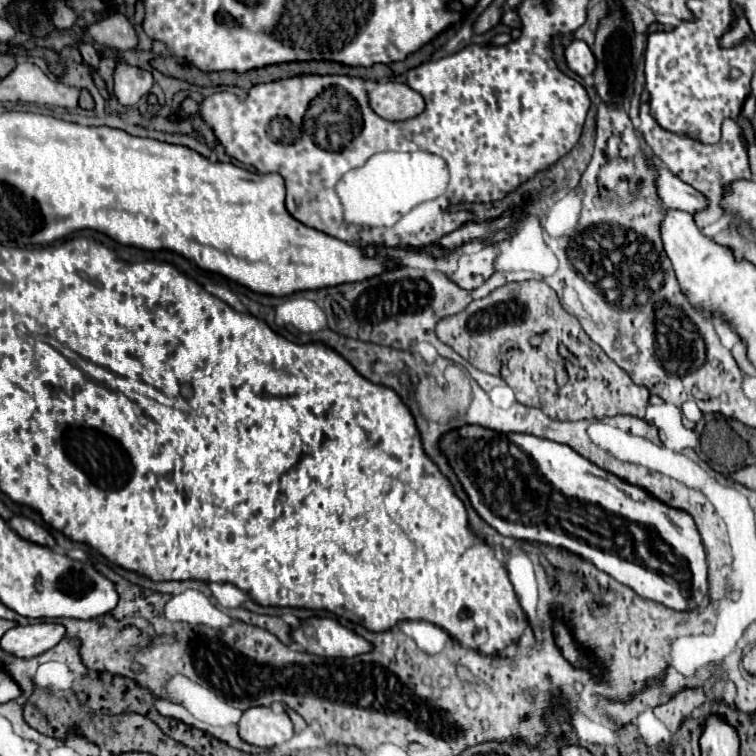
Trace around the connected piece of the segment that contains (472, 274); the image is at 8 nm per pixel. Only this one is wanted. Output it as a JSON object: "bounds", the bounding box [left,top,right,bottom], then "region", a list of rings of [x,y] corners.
{"bounds":[449,245,497,289],"region":[[[481,245],[471,253],[463,253],[459,269],[449,277],[463,289],[477,289],[485,279],[493,275],[493,259],[497,257],[495,245]]]}

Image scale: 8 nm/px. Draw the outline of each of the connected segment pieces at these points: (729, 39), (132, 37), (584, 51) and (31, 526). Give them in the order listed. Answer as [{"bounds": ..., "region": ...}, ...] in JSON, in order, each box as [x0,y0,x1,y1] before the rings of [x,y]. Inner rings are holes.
[{"bounds":[721,5,753,47],"region":[[[733,5],[733,11],[735,11],[735,17],[737,17],[737,19],[735,19],[735,23],[733,23],[733,29],[723,35],[721,47],[737,45],[737,43],[745,41],[747,37],[753,39],[753,33],[751,33],[751,29],[749,29],[749,25],[747,25],[747,21],[745,21],[745,17],[743,17],[743,11],[741,11],[737,5]]]},{"bounds":[85,15,137,51],"region":[[[111,15],[99,23],[93,23],[89,25],[89,29],[85,29],[85,35],[91,41],[99,45],[107,45],[117,51],[127,51],[137,47],[135,29],[125,15]]]},{"bounds":[565,39,597,77],"region":[[[575,39],[571,45],[567,45],[565,57],[567,57],[569,67],[575,73],[579,73],[581,77],[587,77],[587,75],[591,75],[595,71],[597,61],[595,61],[595,55],[593,55],[593,51],[589,49],[589,45],[585,41]]]},{"bounds":[9,517,55,547],"region":[[[13,517],[13,519],[9,521],[9,525],[11,525],[11,529],[13,529],[17,535],[21,535],[23,539],[27,539],[27,541],[31,541],[31,543],[37,543],[37,545],[43,545],[43,547],[53,547],[53,545],[55,545],[53,535],[51,535],[47,529],[35,525],[31,519]]]}]

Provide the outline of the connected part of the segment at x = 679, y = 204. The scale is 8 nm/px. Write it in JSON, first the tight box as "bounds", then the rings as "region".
{"bounds":[655,161,709,213],"region":[[[655,161],[655,165],[659,169],[657,191],[659,191],[659,197],[663,199],[665,207],[697,213],[709,205],[709,199],[705,199],[705,195],[701,195],[697,189],[683,183],[681,179],[677,179],[677,175],[673,175],[667,167],[661,167],[659,161]]]}

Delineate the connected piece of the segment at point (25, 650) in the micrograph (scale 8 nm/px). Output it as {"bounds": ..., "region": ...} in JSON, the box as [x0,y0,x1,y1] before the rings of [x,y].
{"bounds":[1,623,65,657],"region":[[[59,623],[17,625],[3,635],[1,647],[17,657],[35,657],[55,647],[63,637],[65,627]]]}

